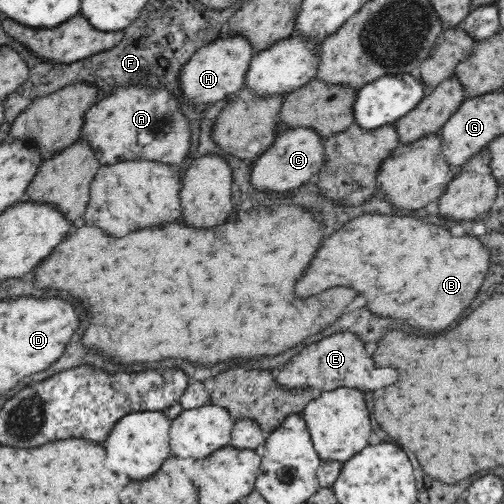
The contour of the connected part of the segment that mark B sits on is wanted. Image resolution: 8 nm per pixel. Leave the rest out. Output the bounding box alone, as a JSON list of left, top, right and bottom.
[296,213,490,330]

